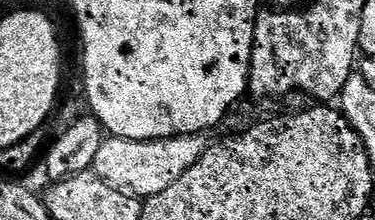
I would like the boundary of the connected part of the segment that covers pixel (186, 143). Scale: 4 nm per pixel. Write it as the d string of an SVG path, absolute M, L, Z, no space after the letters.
M175 136L171 140L147 140L134 142L118 138L104 139L95 151L93 163L94 179L111 188L114 192L122 193L132 198L146 198L161 194L168 186L173 186L193 162L202 158L207 144L198 136Z

